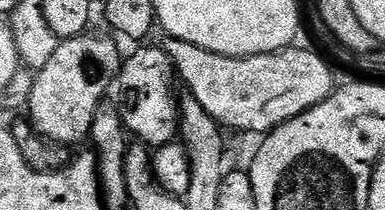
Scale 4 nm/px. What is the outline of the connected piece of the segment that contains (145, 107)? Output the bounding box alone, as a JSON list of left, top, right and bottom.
[116,45,180,148]

